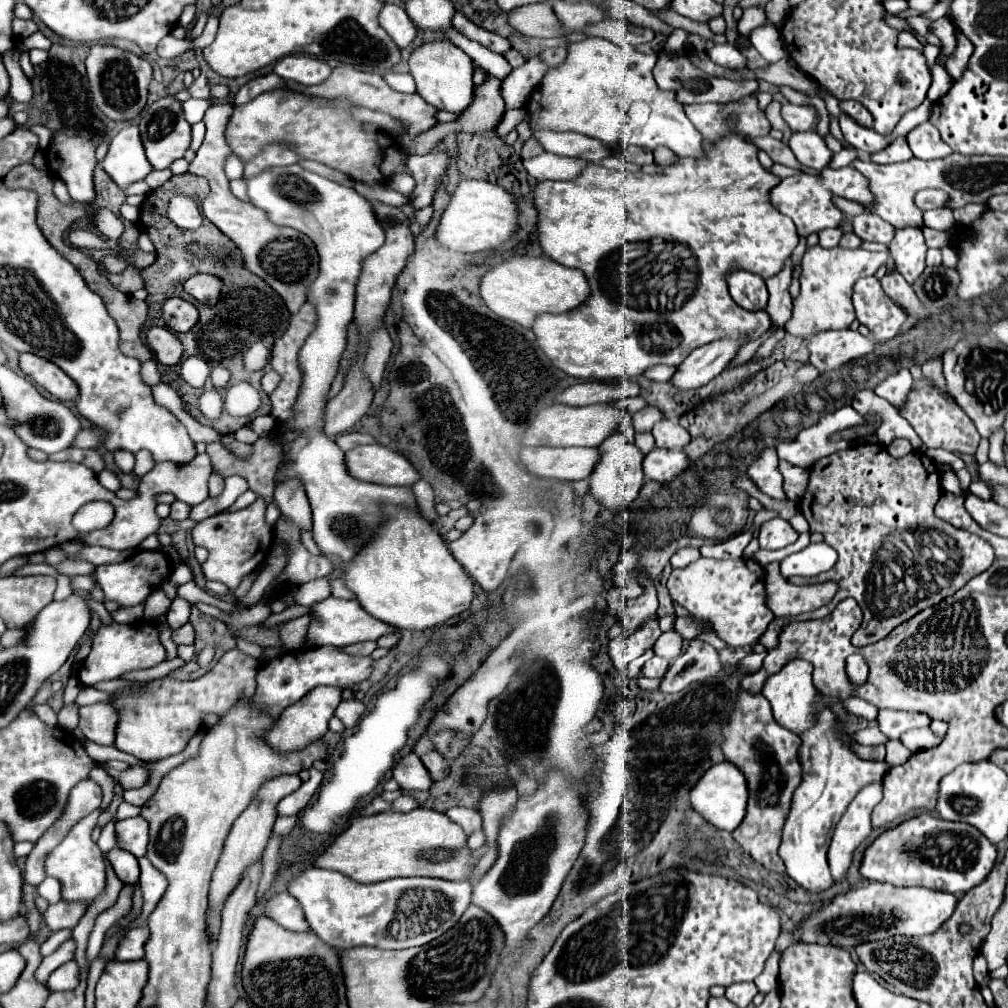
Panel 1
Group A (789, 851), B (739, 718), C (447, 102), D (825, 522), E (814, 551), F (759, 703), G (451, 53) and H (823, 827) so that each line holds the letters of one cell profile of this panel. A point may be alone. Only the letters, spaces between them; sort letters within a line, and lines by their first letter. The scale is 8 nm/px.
A H
B F
C G
D
E

